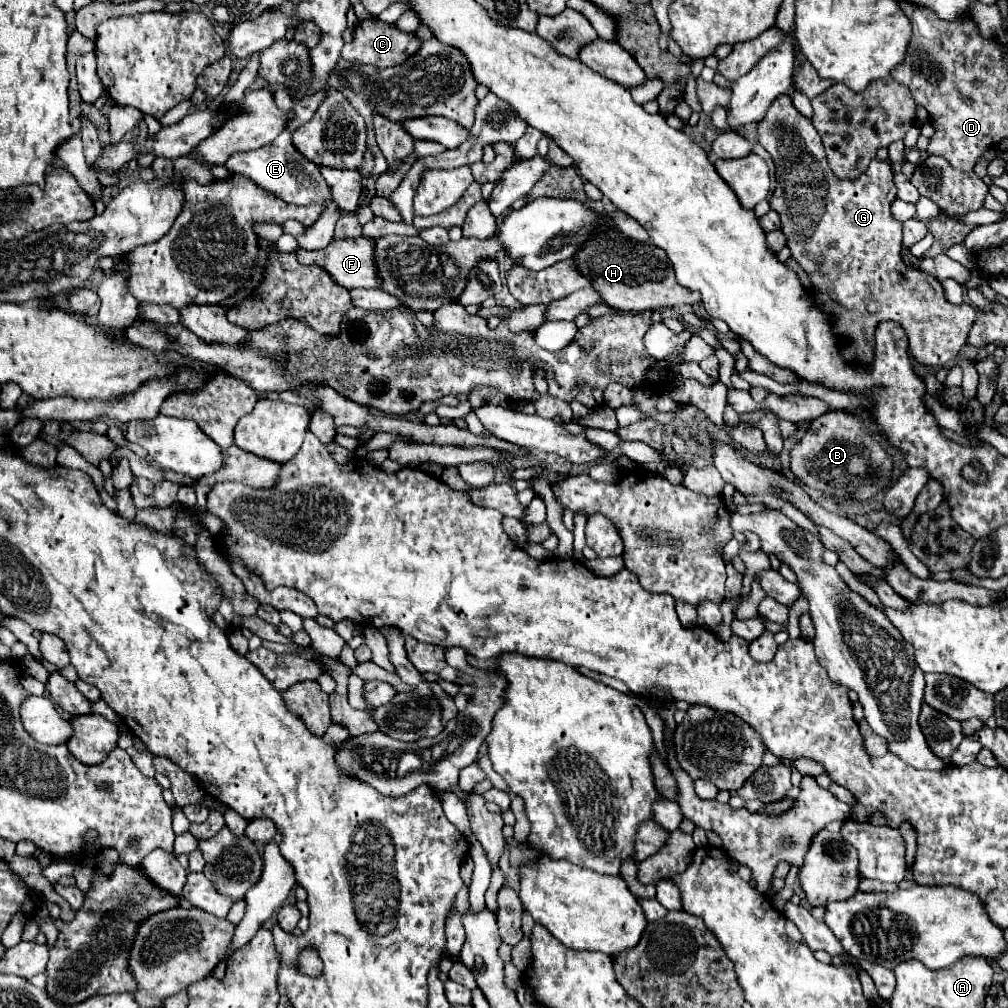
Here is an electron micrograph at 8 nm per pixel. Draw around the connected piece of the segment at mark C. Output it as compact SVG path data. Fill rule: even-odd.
M360 22L354 30L354 40L344 46L342 58L376 68L390 68L412 56L420 44L422 42L414 34L400 32L394 24Z

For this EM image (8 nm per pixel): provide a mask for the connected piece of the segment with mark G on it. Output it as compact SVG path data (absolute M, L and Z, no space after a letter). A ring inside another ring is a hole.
M780 94L780 98L772 102L766 118L758 126L758 134L760 144L770 152L776 166L776 190L770 198L770 210L778 212L780 216L782 232L786 236L786 246L790 248L792 258L810 276L810 298L816 308L820 308L830 320L832 332L840 340L840 356L850 364L868 368L874 358L876 322L898 320L908 334L910 354L916 362L930 368L942 368L956 360L960 348L966 342L976 312L966 302L948 302L940 282L934 276L906 266L900 258L902 224L890 214L890 204L896 198L892 166L884 160L872 160L866 172L858 178L838 178L828 166L826 152L820 136L816 134L816 128L792 106L792 100L786 94Z

